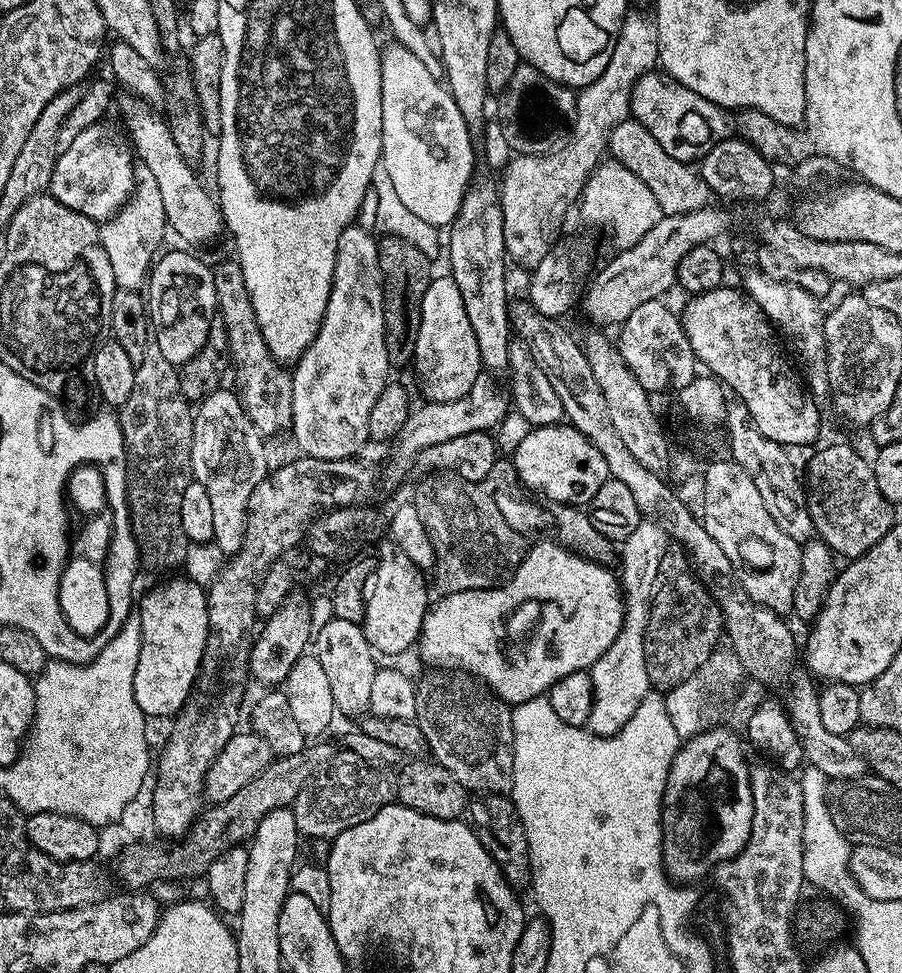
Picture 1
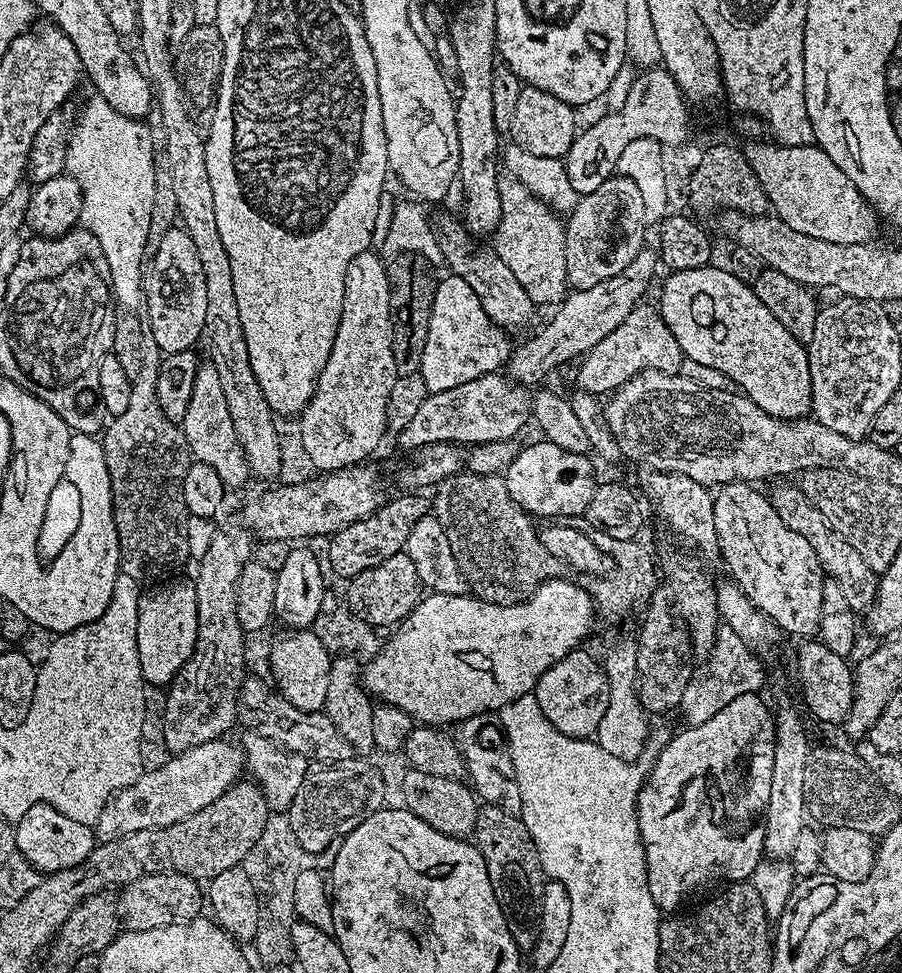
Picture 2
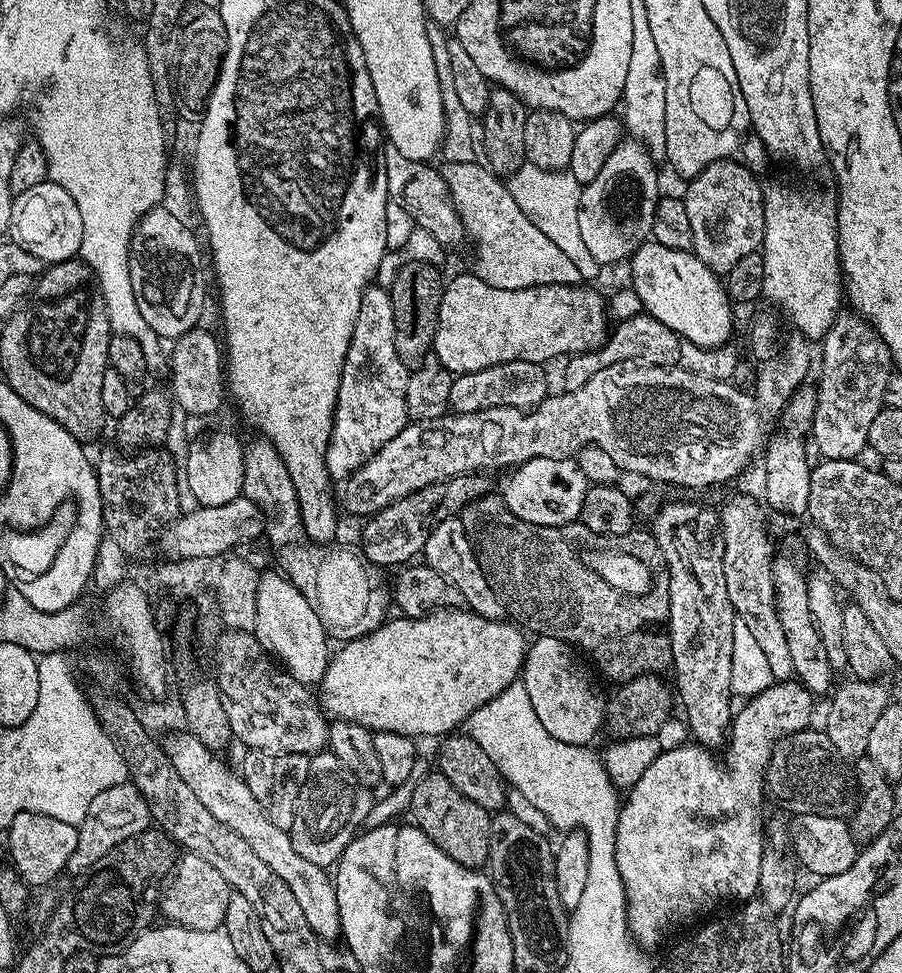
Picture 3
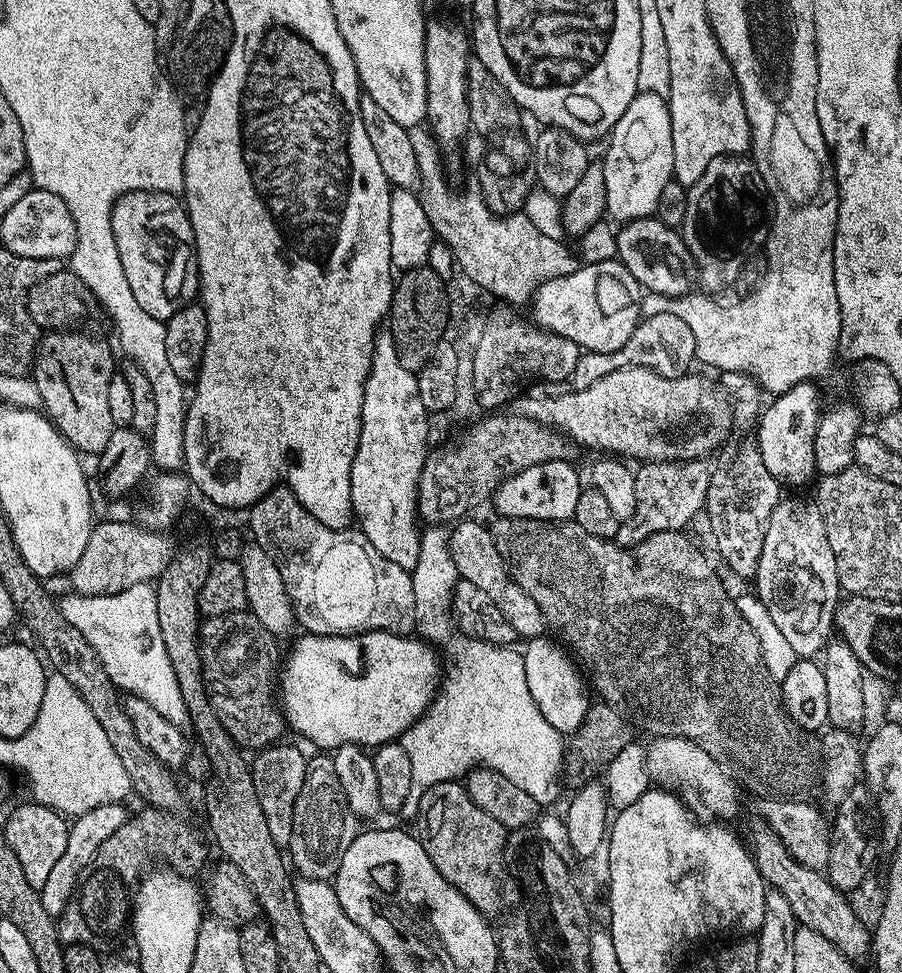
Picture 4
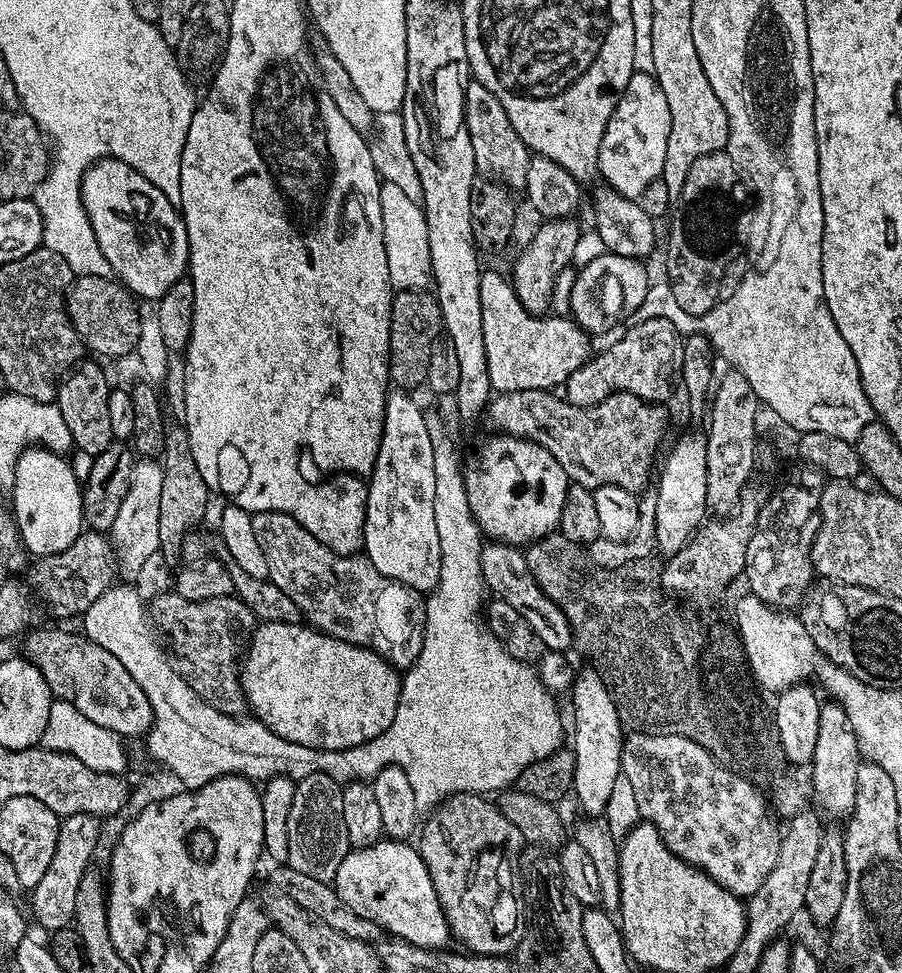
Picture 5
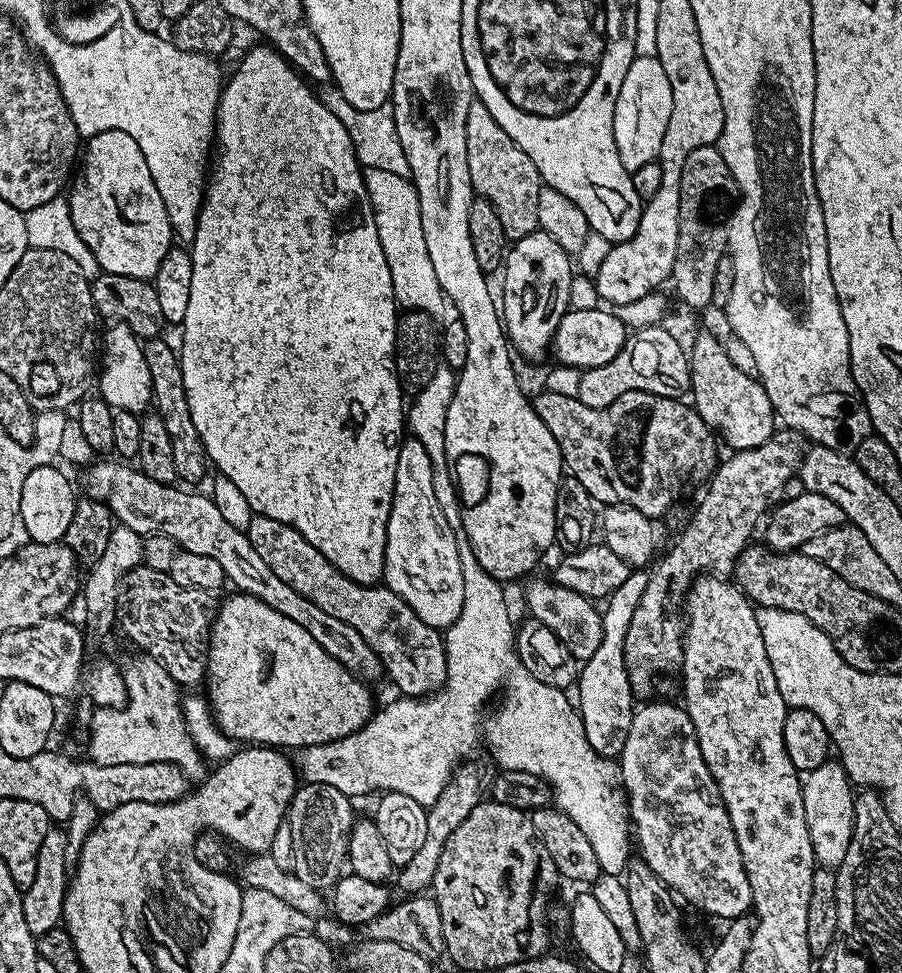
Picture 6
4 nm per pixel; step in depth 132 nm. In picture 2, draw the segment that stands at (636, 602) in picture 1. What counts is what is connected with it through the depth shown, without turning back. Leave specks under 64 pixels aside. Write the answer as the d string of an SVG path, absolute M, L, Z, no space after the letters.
M631 639L616 644L602 657L602 667L609 680L610 698L606 714L598 723L594 739L606 750L606 754L614 754L614 758L635 760L640 755L650 731L650 713L644 709L636 693L636 645Z

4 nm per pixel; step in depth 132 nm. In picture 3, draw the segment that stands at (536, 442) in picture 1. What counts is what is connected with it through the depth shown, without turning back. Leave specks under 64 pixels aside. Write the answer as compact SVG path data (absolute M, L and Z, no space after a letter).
M534 458L519 465L512 474L504 488L502 499L518 518L547 528L560 528L563 524L580 520L584 494L590 484L584 479L583 470L577 468L575 459Z

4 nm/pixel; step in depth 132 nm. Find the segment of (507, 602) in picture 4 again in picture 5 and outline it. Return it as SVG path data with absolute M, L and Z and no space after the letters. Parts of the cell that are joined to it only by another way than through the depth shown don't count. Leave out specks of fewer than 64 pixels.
M488 542L483 547L480 561L487 591L510 602L510 606L514 606L514 610L518 610L518 614L530 622L534 634L538 634L547 651L567 653L567 648L571 649L574 644L570 622L563 610L538 586L534 574L530 574L524 552L519 547L499 542Z

